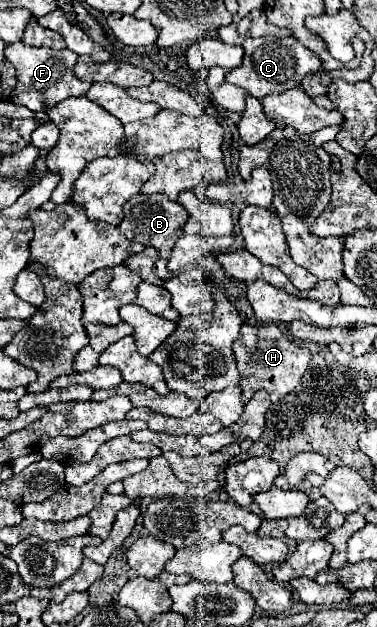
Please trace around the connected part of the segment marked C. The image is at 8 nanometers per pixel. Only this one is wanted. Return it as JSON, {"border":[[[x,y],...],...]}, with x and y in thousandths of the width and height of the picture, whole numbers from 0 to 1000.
{"border":[[[621,37],[605,43],[589,43],[578,49],[589,65],[610,65],[610,69],[637,69],[647,75],[647,97],[637,107],[610,110],[599,116],[599,129],[615,136],[642,139],[647,145],[658,145],[658,152],[695,158],[711,148],[732,148],[732,145],[759,145],[759,142],[780,142],[801,136],[801,126],[838,113],[838,107],[849,107],[849,97],[838,94],[838,88],[828,91],[828,85],[790,69],[780,59],[695,59],[695,62],[637,62],[637,56],[626,56],[626,43]]]}

